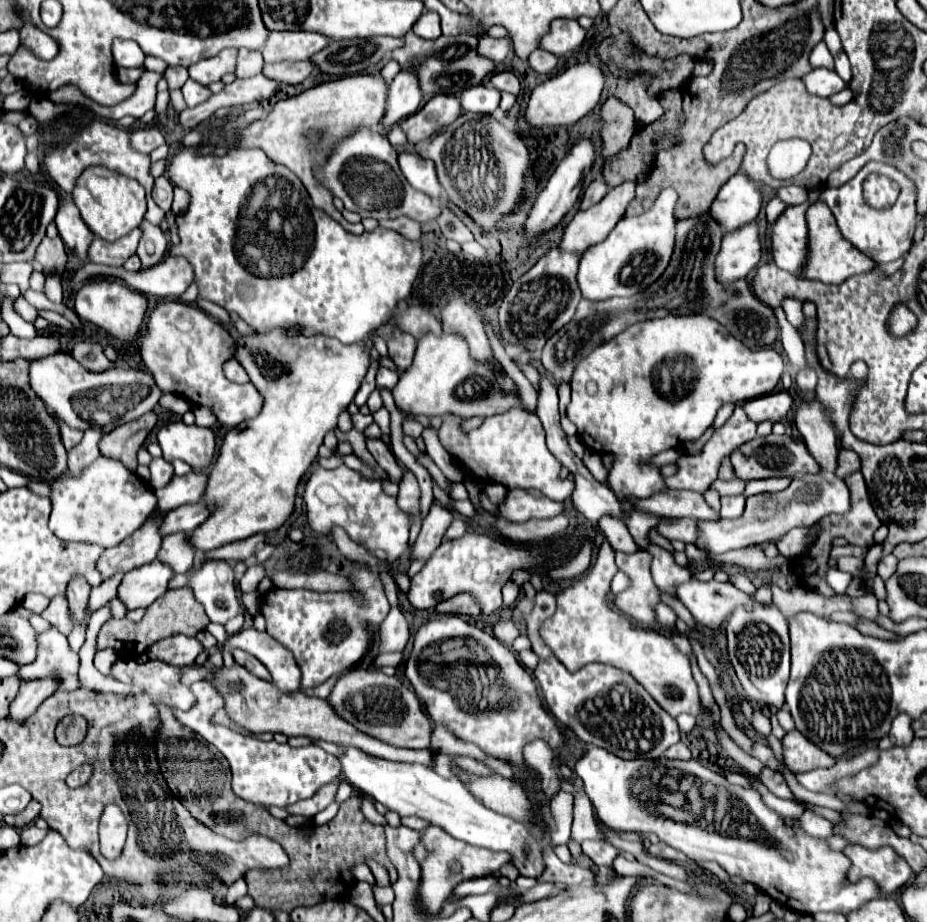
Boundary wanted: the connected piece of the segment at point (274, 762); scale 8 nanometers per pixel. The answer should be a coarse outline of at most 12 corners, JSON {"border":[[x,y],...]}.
{"border":[[191,685],[173,717],[229,761],[237,797],[261,807],[309,799],[341,773],[317,745],[289,747],[211,725],[223,699]]}

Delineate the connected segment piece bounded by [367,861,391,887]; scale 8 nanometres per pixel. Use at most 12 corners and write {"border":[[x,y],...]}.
{"border":[[377,863],[367,865],[375,875],[377,887],[389,887],[391,885],[389,875],[383,867]]}

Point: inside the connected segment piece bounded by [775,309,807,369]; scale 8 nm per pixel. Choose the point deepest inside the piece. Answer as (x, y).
(792, 343)

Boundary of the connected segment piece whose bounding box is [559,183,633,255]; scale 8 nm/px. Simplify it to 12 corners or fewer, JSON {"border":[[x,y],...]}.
{"border":[[633,183],[613,187],[597,205],[577,211],[559,251],[581,255],[623,217]]}

